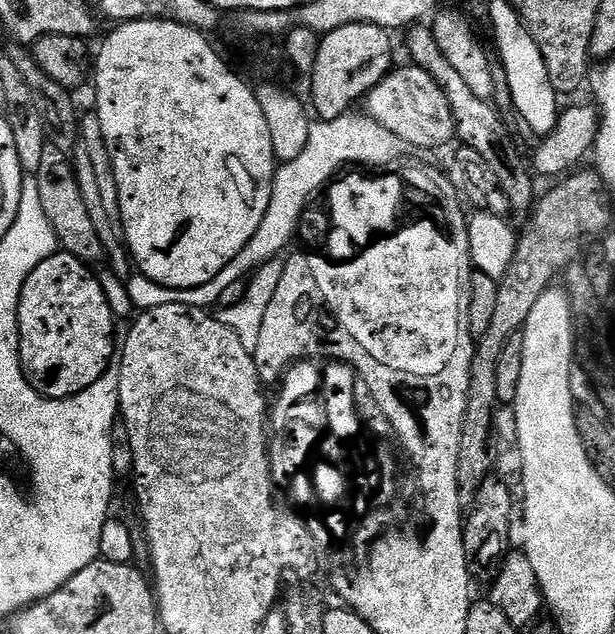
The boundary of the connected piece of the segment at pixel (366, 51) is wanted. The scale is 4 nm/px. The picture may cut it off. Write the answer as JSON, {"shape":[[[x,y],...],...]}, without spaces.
{"shape":[[[353,23],[344,25],[340,29],[332,29],[321,36],[320,54],[316,56],[316,65],[313,71],[309,72],[310,99],[314,102],[313,110],[318,110],[317,118],[325,121],[327,119],[339,119],[341,115],[347,114],[354,102],[365,100],[375,85],[381,79],[390,74],[394,63],[394,43],[390,40],[391,32],[384,27],[377,27],[371,23]]]}

